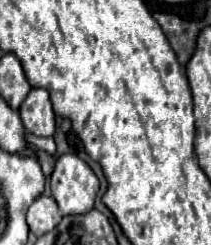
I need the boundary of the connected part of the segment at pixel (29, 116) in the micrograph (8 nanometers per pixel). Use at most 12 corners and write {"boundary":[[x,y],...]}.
{"boundary":[[33,87],[19,107],[37,137],[55,133],[49,91]]}

